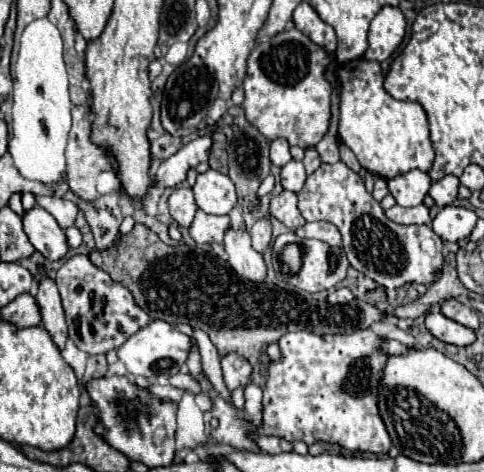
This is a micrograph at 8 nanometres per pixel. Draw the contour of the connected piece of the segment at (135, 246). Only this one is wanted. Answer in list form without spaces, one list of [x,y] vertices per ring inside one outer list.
[[[135,223],[133,231],[127,235],[119,235],[111,247],[107,249],[93,249],[89,253],[89,259],[93,265],[101,267],[103,271],[107,271],[111,275],[113,281],[125,285],[135,301],[139,303],[139,307],[143,307],[153,319],[163,319],[171,325],[175,323],[187,323],[191,327],[203,329],[213,345],[217,347],[219,355],[227,355],[227,353],[237,353],[241,357],[245,357],[251,367],[253,367],[253,375],[251,375],[251,383],[263,387],[265,385],[265,371],[267,371],[267,355],[265,349],[269,343],[277,343],[281,339],[281,335],[285,335],[287,331],[299,331],[299,329],[307,329],[313,333],[351,333],[357,329],[365,329],[371,327],[371,323],[381,319],[381,313],[377,307],[365,303],[365,301],[351,301],[347,305],[329,305],[325,301],[313,301],[311,295],[305,295],[305,291],[297,291],[295,287],[267,287],[265,283],[253,283],[253,281],[245,281],[241,277],[237,277],[237,273],[229,267],[227,261],[223,261],[221,257],[207,253],[199,247],[187,247],[187,245],[165,245],[151,229],[147,229],[141,223]]]

